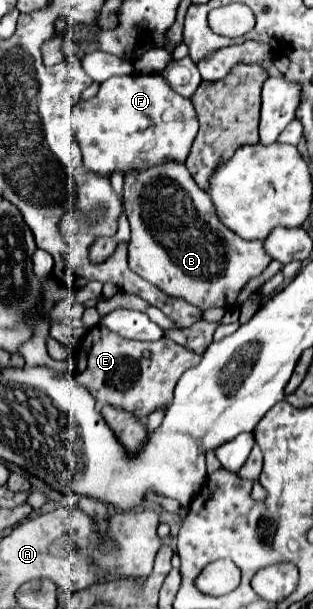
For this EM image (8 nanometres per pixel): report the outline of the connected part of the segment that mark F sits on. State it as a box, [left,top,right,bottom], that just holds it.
[70,74,198,176]

